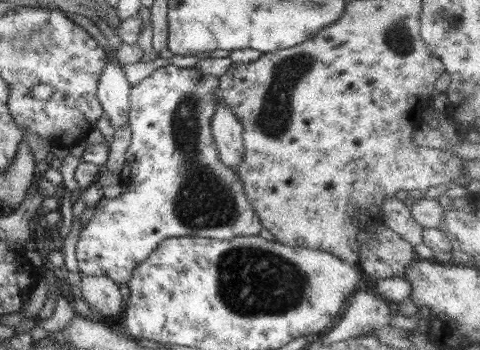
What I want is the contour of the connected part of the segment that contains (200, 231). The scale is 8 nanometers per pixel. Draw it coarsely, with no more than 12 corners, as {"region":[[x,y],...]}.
{"region":[[219,77],[130,88],[124,191],[76,244],[129,282],[171,237],[259,235],[211,119]]}

